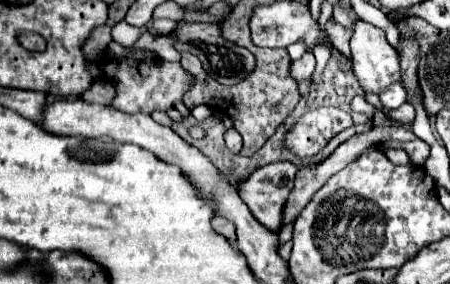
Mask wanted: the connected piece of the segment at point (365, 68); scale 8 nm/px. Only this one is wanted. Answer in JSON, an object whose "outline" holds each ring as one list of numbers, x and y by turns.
{"outline":[[358,21,356,27,354,27,354,35,350,39,350,47,352,47,352,71,354,71,358,85,364,89,364,93,380,95,392,83,402,81,402,71,398,67,398,53,386,41,386,35,384,35,382,29,374,27,370,23]]}

